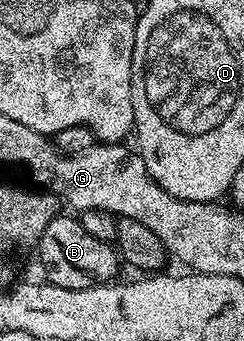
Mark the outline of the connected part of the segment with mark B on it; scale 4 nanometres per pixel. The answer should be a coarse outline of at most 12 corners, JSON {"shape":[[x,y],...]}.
{"shape":[[77,217],[36,243],[45,281],[92,288],[119,277],[120,254]]}

